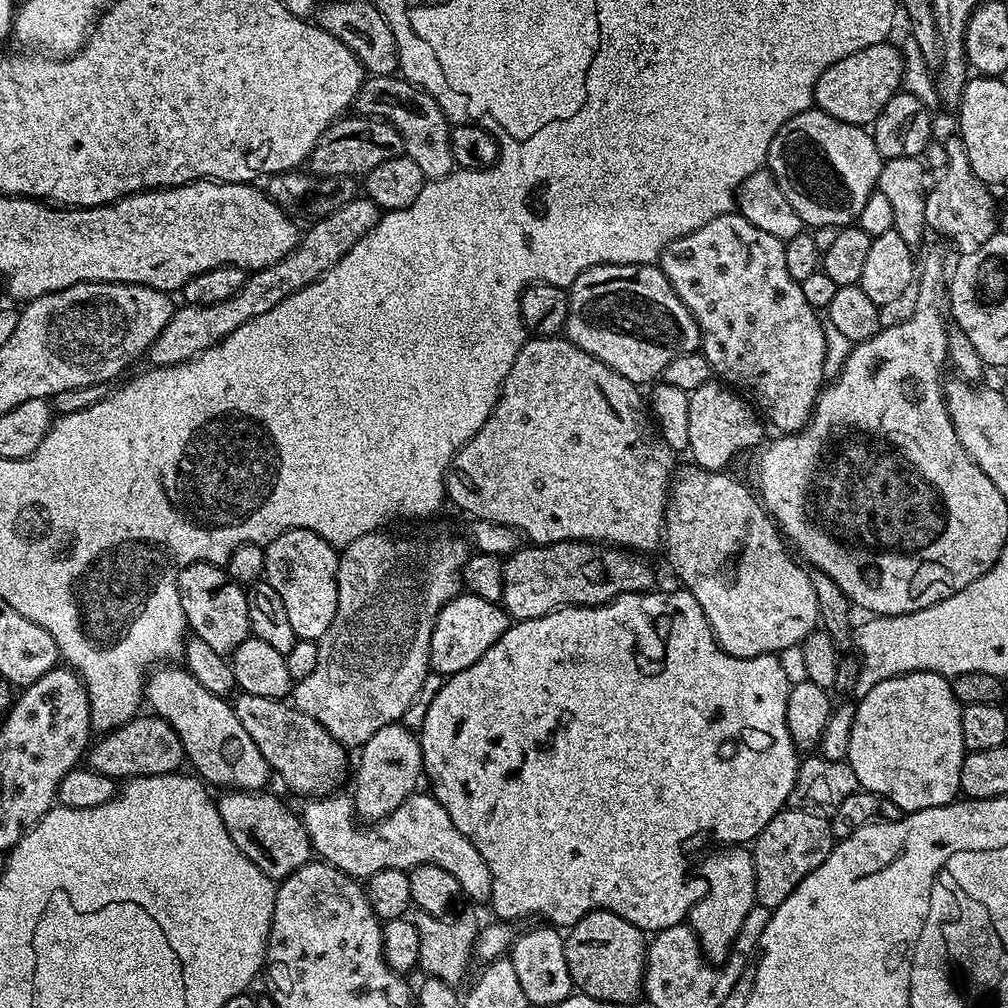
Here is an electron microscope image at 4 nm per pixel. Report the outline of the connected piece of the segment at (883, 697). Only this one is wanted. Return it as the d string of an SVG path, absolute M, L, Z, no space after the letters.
M912 672L890 677L888 680L879 681L865 697L858 700L856 706L856 713L852 716L852 725L848 728L848 756L846 755L846 763L854 770L857 785L863 791L873 792L882 798L890 798L890 802L894 802L894 806L898 806L901 813L904 814L926 810L934 806L946 806L953 803L961 795L960 775L962 774L962 762L966 755L966 749L962 742L962 714L964 709L954 694L949 677L940 676L938 673L932 672Z

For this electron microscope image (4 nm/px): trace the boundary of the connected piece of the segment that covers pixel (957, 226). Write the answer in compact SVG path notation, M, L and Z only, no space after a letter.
M952 132L942 143L947 162L941 173L942 178L925 193L924 223L931 231L933 229L942 234L958 250L959 255L973 253L998 230L996 206L989 185L982 183L974 174L960 134Z

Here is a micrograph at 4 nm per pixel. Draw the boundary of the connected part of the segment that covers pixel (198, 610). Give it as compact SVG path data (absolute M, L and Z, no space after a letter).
M197 562L180 572L180 601L187 627L210 650L231 654L248 639L248 593L219 564Z

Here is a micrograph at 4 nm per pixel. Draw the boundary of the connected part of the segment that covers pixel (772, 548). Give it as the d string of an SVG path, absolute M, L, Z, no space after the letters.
M697 466L690 468L681 467L675 473L668 493L668 510L664 513L664 535L662 537L663 547L668 547L668 564L672 567L672 572L681 580L683 587L696 599L698 606L702 606L704 616L708 619L708 625L712 627L712 635L716 638L716 643L732 656L738 656L742 660L749 660L751 656L771 656L773 654L783 654L795 649L812 632L817 631L821 623L819 616L818 598L811 586L811 580L807 571L803 572L798 565L792 561L793 553L786 543L781 531L776 526L776 521L772 519L764 510L757 493L752 492L744 484L739 484L732 476L727 476L727 471L709 472Z

